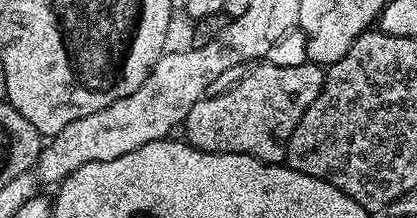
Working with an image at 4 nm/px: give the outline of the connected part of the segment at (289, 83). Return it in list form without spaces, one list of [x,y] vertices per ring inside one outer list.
[[[308,60],[297,67],[259,64],[251,69],[255,68],[224,94],[199,98],[189,108],[185,138],[190,145],[214,154],[248,154],[265,164],[279,164],[286,159],[293,128],[321,92],[324,67]]]

